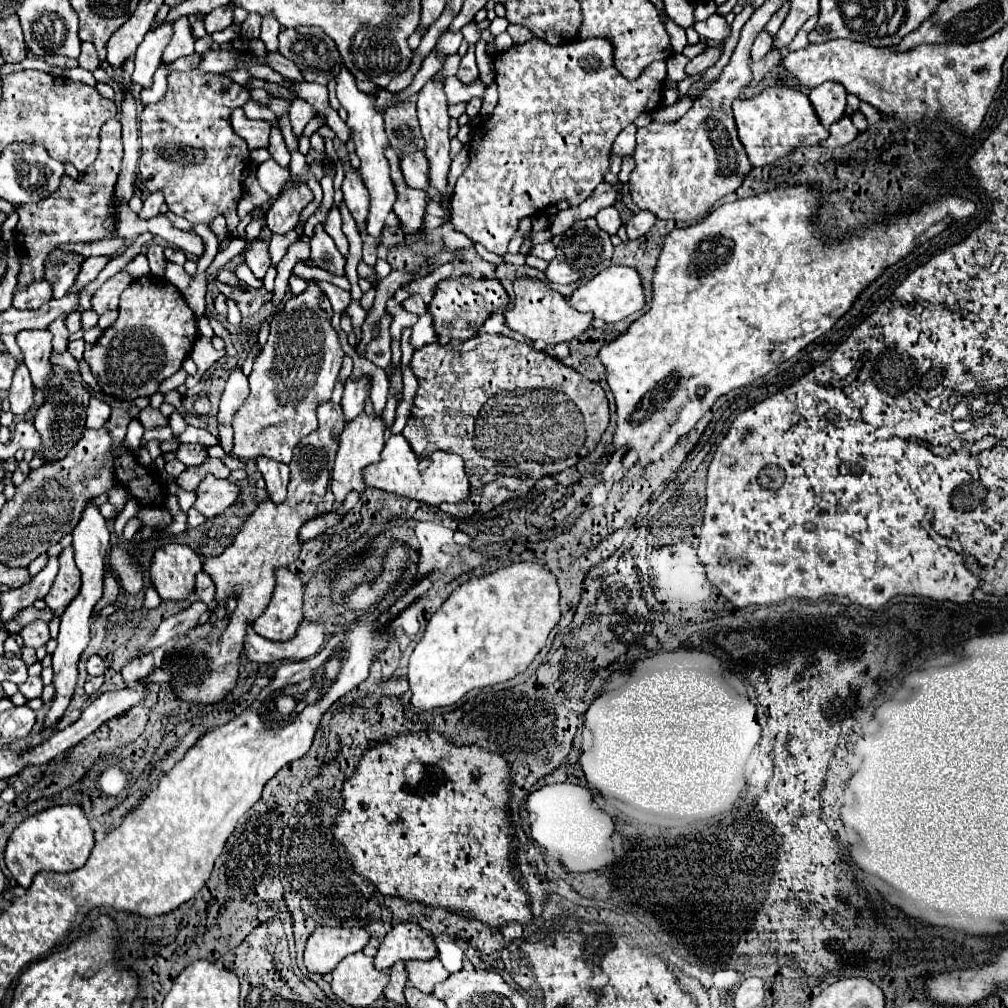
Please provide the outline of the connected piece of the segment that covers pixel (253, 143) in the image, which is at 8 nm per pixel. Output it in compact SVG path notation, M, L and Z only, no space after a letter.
M239 107L233 110L229 122L231 122L231 128L235 130L235 134L241 136L247 142L249 150L257 150L257 148L267 148L269 146L271 124L267 120L249 119L244 115L243 108Z

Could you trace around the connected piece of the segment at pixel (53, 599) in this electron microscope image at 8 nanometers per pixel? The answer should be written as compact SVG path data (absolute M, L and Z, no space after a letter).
M65 548L59 556L59 574L47 598L43 600L51 610L63 612L71 604L71 600L79 594L79 588L81 588L81 574L73 560L73 548Z

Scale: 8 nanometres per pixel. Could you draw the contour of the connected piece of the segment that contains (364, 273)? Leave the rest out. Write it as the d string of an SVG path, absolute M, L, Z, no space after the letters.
M362 260L357 266L358 275L361 278L368 279L373 286L376 286L379 283L376 272L373 267L365 264Z

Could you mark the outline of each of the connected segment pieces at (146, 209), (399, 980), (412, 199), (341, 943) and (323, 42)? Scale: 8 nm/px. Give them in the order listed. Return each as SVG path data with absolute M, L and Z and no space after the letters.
M153 192L153 194L149 194L149 198L143 202L143 208L139 210L137 216L143 218L143 220L149 220L149 218L157 216L157 214L159 214L159 208L161 208L163 202L165 202L163 192Z
M397 962L397 964L391 968L391 980L389 980L389 984L387 984L385 998L387 998L387 1000L393 1000L393 1002L399 1004L399 1006L405 1006L405 996L403 996L405 984L407 984L405 964L403 964L403 962Z
M387 148L385 152L389 164L391 164L391 178L397 188L397 202L393 206L393 212L397 214L401 222L401 230L409 236L419 236L423 230L423 218L425 218L425 208L429 204L429 196L423 190L409 188L401 170L399 170L399 158L393 148Z
M319 926L305 946L303 964L309 972L329 974L347 954L361 952L369 942L365 928L327 928Z
M287 28L279 34L277 52L299 66L305 82L327 84L339 74L341 56L335 42L319 28Z

